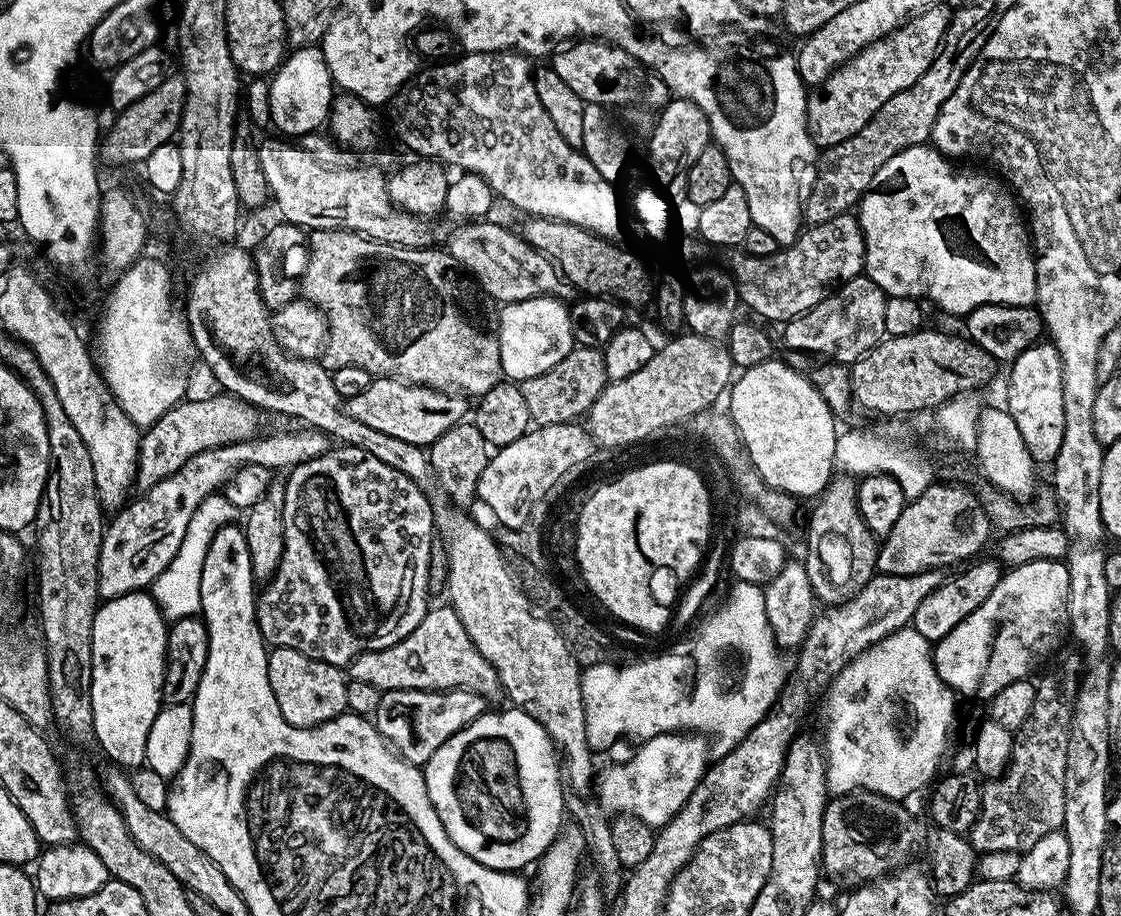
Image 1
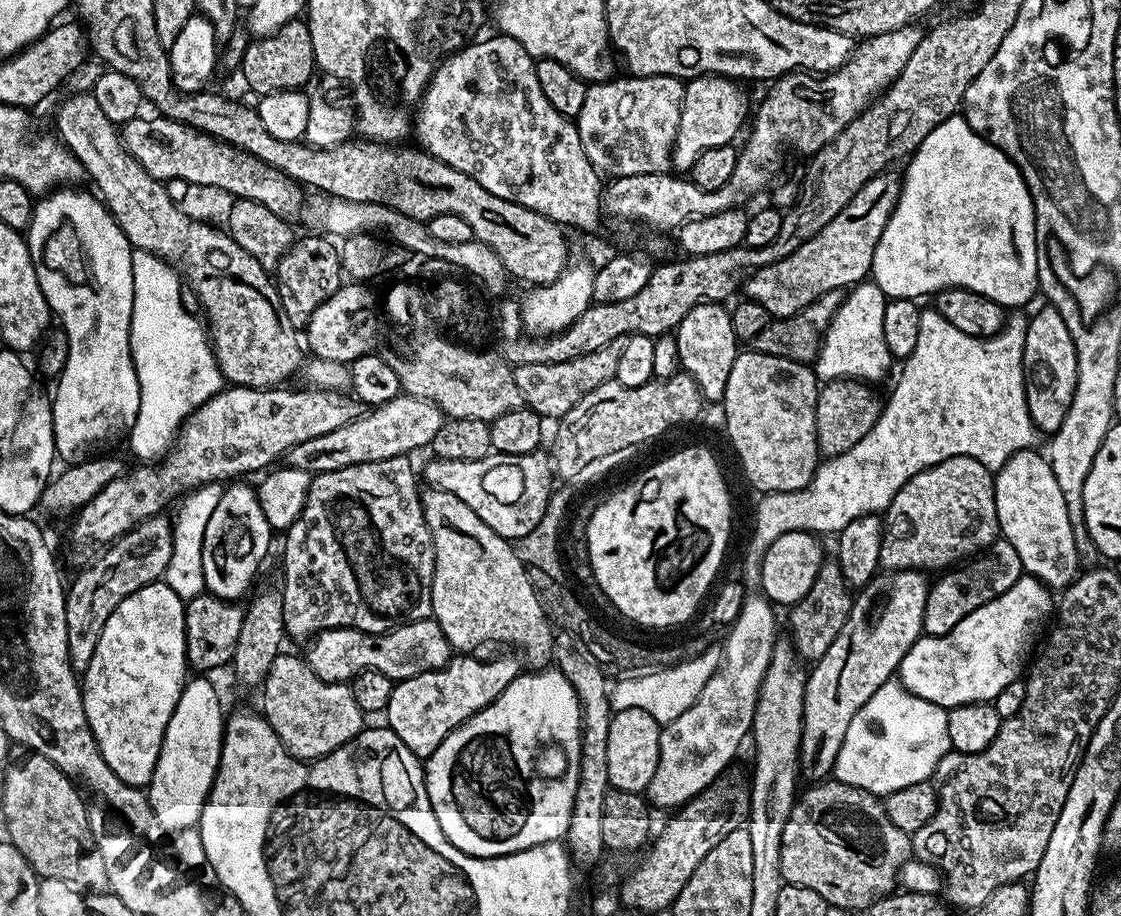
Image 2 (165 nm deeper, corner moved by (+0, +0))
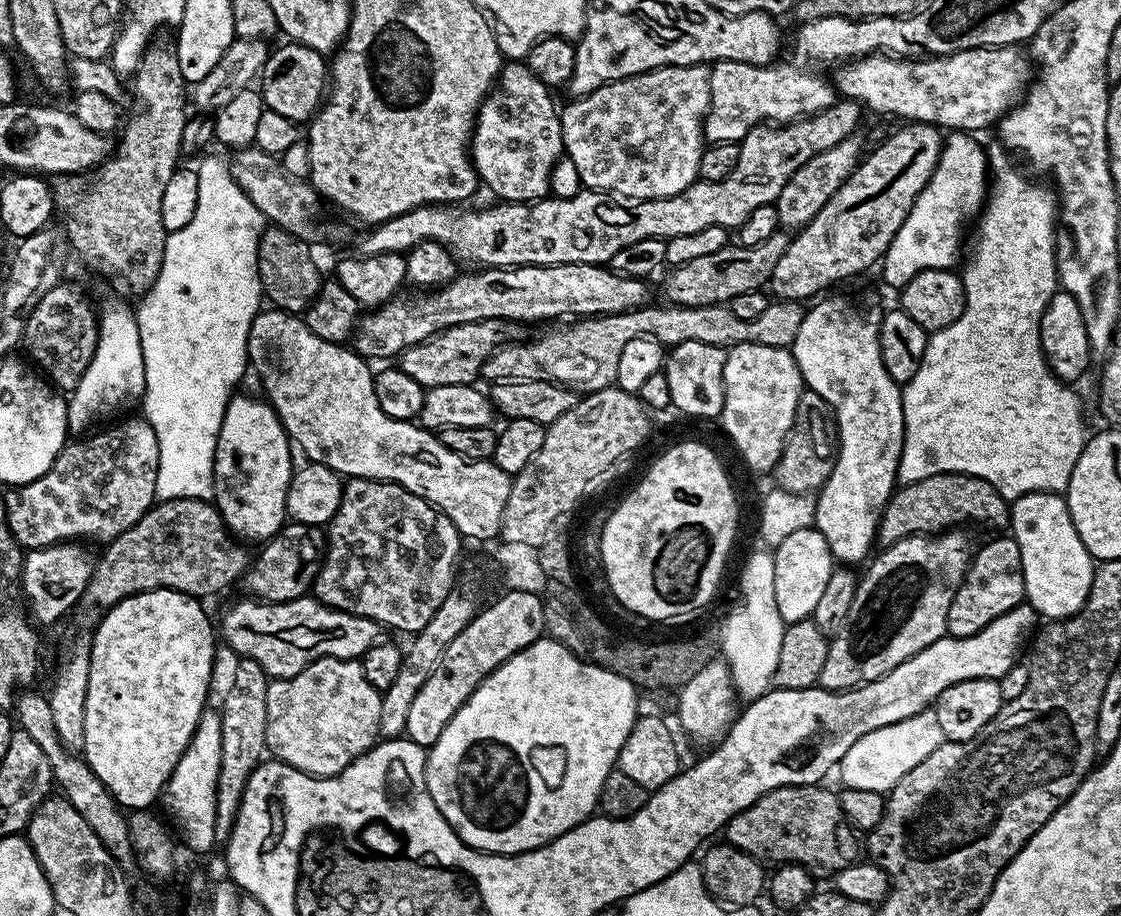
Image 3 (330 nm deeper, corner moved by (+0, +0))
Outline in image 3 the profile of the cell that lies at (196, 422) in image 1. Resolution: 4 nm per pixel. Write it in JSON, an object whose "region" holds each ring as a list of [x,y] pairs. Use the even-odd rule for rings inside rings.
{"region":[[[61,542],[49,548],[33,548],[25,555],[20,575],[22,595],[27,611],[37,625],[52,624],[67,612],[69,615],[82,598],[94,567],[94,556],[84,548],[87,547],[80,542]]]}

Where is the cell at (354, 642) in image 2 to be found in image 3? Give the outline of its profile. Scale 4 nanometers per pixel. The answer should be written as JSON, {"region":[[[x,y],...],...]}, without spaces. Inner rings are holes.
{"region":[[[311,595],[281,604],[265,604],[255,598],[243,599],[225,614],[222,640],[237,652],[237,657],[258,662],[269,678],[293,676],[324,656],[360,660],[370,646],[382,640],[382,625],[376,620],[328,608]]]}

